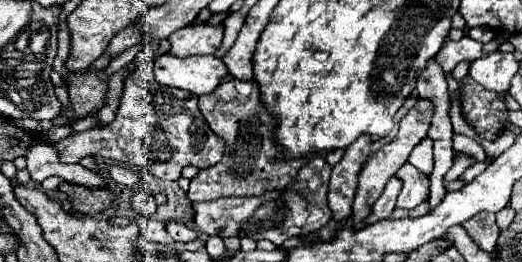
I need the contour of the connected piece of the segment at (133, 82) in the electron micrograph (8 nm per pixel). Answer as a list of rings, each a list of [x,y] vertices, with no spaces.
[[[151,58],[139,64],[139,70],[125,78],[117,116],[105,128],[91,128],[55,144],[61,162],[79,162],[85,156],[105,156],[115,162],[139,166],[161,180],[179,180],[185,166],[209,168],[221,162],[225,142],[209,128],[197,108],[197,96],[179,88],[161,86],[155,80]]]

